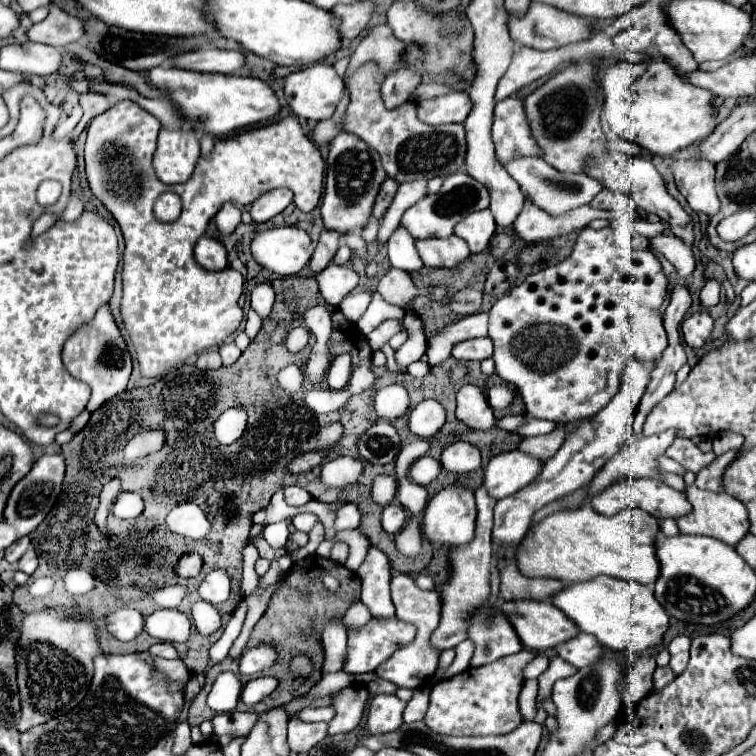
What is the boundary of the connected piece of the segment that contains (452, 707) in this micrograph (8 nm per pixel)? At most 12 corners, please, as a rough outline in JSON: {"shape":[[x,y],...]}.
{"shape":[[520,650],[432,686],[426,726],[448,736],[522,722]]}

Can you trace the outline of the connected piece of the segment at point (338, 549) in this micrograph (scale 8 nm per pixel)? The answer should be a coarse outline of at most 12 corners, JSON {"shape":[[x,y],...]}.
{"shape":[[344,542],[332,546],[330,558],[344,564],[348,546]]}

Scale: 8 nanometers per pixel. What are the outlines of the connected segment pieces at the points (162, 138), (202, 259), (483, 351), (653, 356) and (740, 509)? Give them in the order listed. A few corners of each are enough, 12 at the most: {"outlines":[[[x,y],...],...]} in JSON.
{"outlines":[[[160,130],[156,176],[186,182],[200,156],[194,130]],[[202,236],[194,258],[204,270],[220,272],[228,266],[222,242]],[[490,338],[464,340],[454,346],[460,362],[492,356]],[[638,308],[630,356],[656,366],[668,346],[658,310]],[[696,486],[684,494],[692,514],[676,518],[680,534],[734,546],[748,532],[748,512],[730,494]]]}

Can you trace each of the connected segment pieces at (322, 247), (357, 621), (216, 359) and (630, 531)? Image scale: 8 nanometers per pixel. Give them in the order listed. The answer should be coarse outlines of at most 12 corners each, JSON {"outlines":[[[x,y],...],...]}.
{"outlines":[[[322,230],[316,252],[308,264],[318,274],[332,262],[340,236]],[[354,602],[344,616],[344,628],[356,630],[370,620],[366,606]],[[218,350],[202,352],[196,360],[200,370],[222,366]],[[550,514],[518,544],[524,576],[654,584],[658,520]]]}

